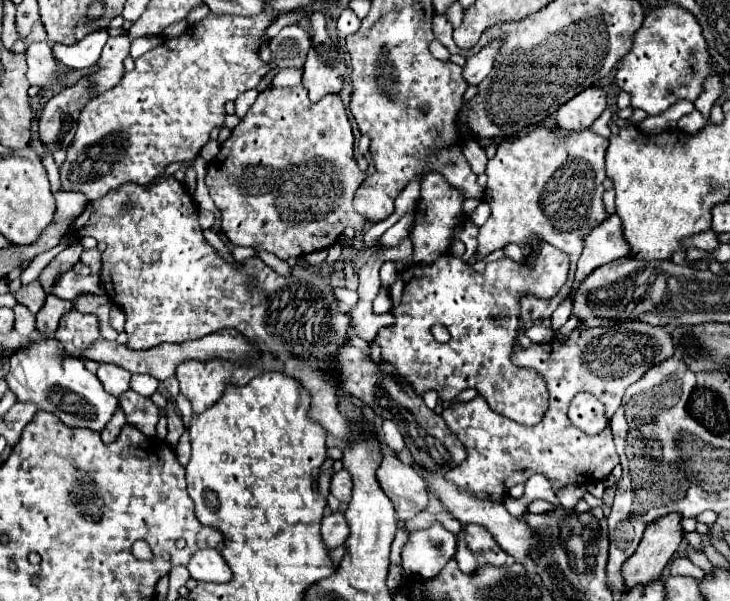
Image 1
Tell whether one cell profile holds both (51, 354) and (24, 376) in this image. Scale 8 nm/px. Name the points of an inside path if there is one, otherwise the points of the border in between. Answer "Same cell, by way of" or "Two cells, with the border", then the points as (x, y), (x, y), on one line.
Same cell, by way of (38, 366)

